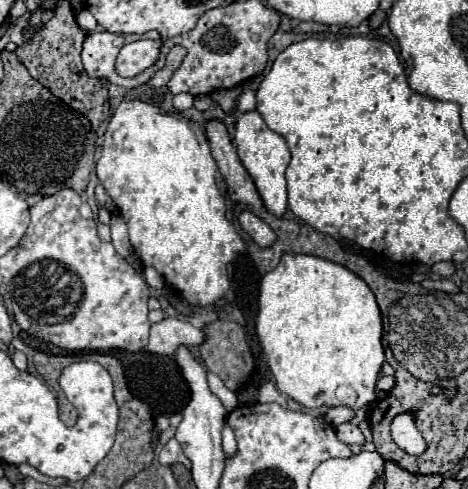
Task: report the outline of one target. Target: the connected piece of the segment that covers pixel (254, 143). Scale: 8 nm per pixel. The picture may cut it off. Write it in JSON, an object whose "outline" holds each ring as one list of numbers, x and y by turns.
{"outline":[[254,110,254,112,246,112,246,114,238,116,234,142,236,142,238,156,244,164,244,168,252,176,252,180,254,180,254,184,256,184,262,200,264,200,264,206,274,216,282,216,286,210,286,178,284,178,284,172,290,164,290,150,286,146,286,140,280,134,268,130,262,116]]}

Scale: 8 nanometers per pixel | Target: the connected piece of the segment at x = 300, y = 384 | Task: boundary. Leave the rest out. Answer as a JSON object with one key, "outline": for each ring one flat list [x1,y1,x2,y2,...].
{"outline":[[284,254,280,264,260,280,254,326,278,390,302,406,348,406,358,410,384,396,376,392,378,372,384,364,380,310,368,284,348,268,318,256]]}

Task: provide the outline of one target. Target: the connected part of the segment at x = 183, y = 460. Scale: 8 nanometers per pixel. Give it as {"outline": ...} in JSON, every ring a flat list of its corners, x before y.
{"outline":[[174,438,168,440,168,444,162,448,158,460,160,460,160,464,174,464,174,462,180,462,180,464,184,464,186,468,190,468,190,460,184,456,180,444,178,444]]}

